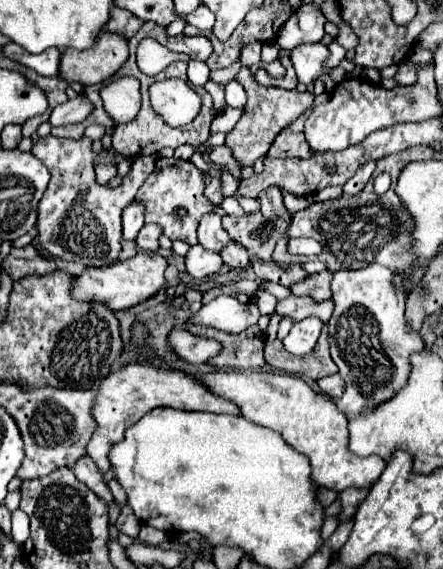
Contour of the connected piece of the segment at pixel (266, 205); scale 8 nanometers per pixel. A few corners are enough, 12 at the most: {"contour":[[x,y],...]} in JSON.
{"contour":[[279,187],[257,197],[259,211],[225,215],[223,227],[251,257],[271,261],[291,215]]}

